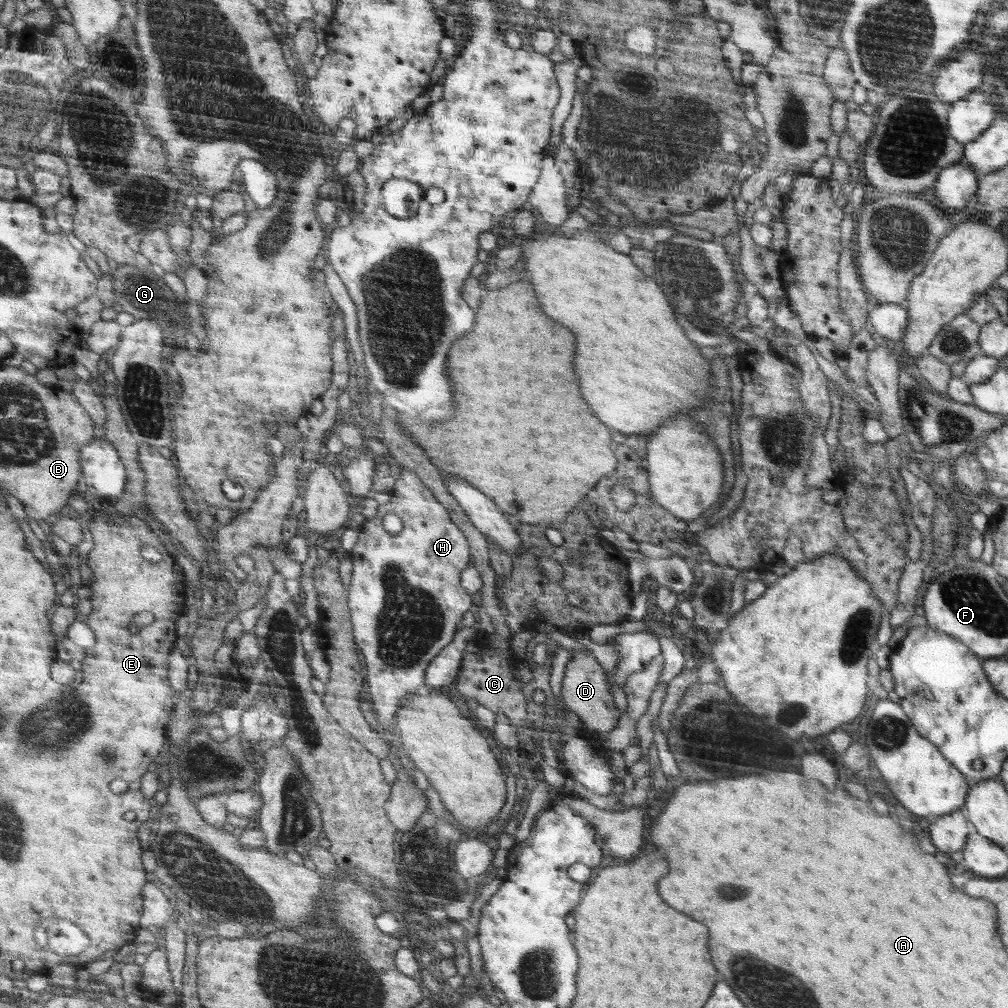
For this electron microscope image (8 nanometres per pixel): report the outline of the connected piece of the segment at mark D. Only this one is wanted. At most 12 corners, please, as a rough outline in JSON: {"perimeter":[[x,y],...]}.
{"perimeter":[[572,652],[561,692],[600,742],[616,728],[605,671],[590,652]]}

